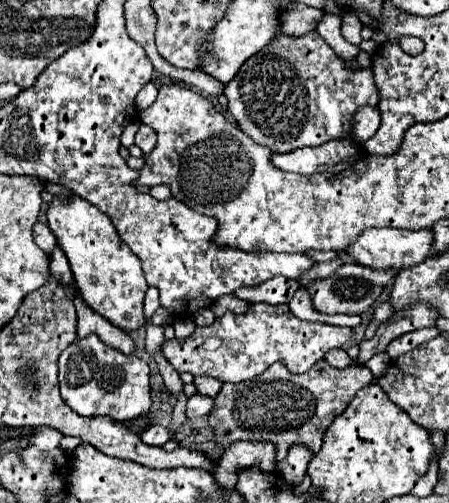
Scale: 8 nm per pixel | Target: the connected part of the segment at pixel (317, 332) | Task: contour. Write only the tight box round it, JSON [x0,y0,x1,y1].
[161,303,353,383]

